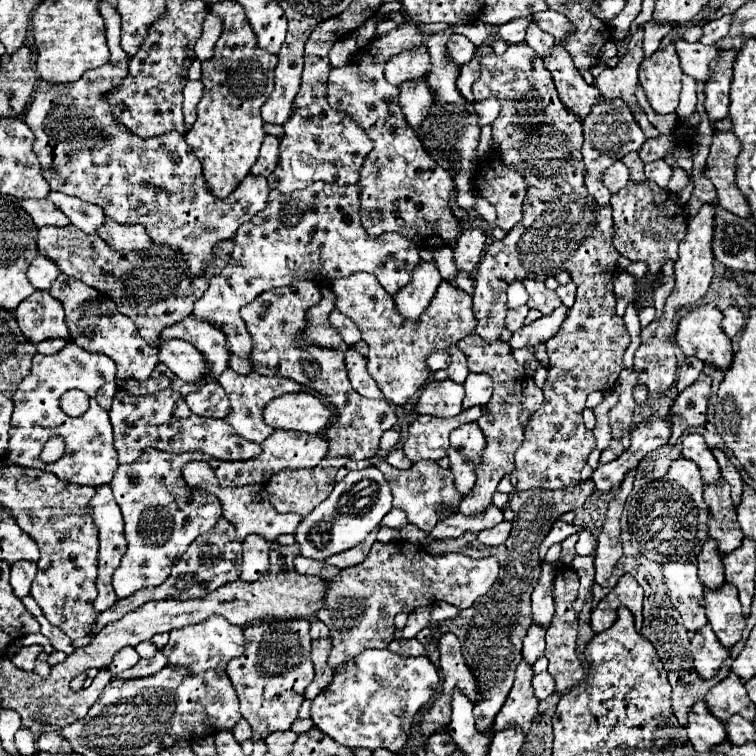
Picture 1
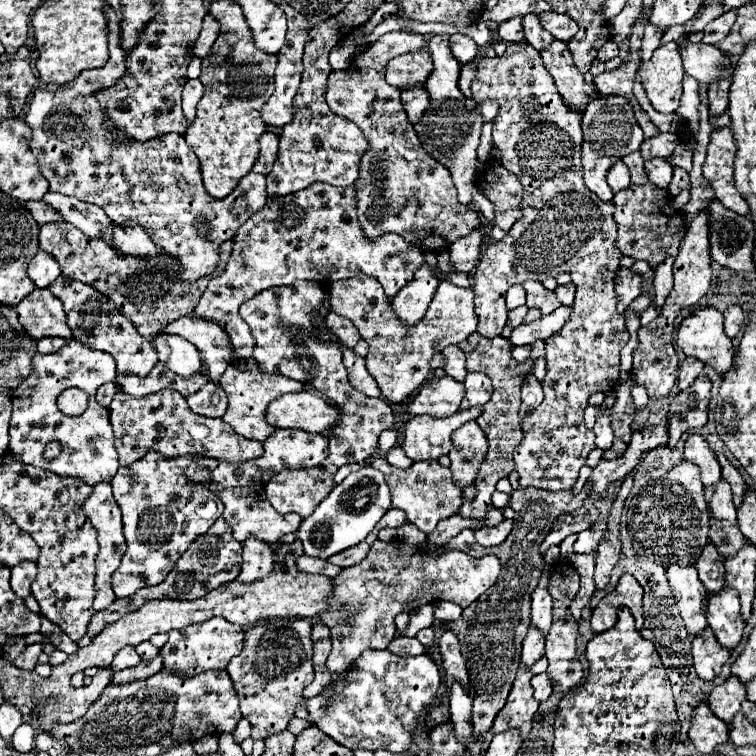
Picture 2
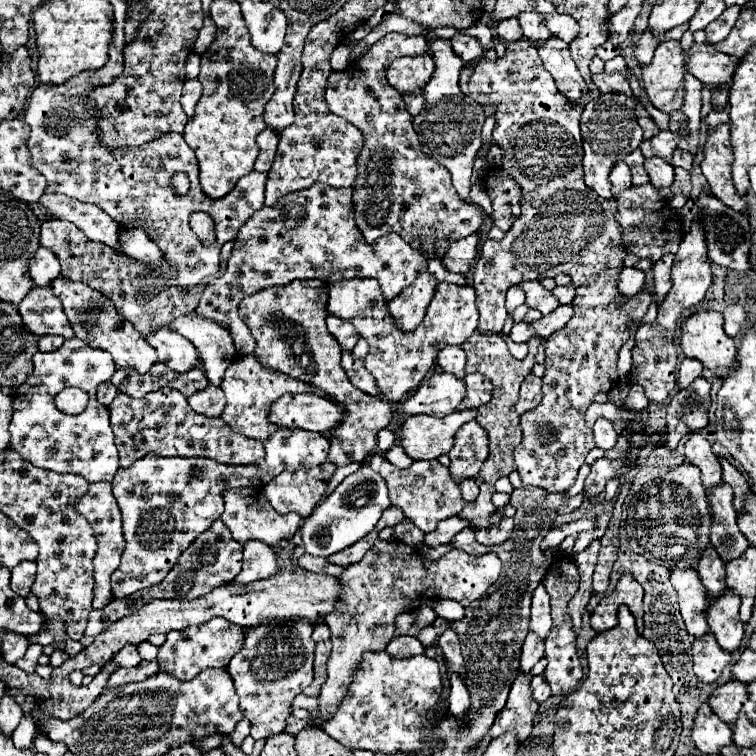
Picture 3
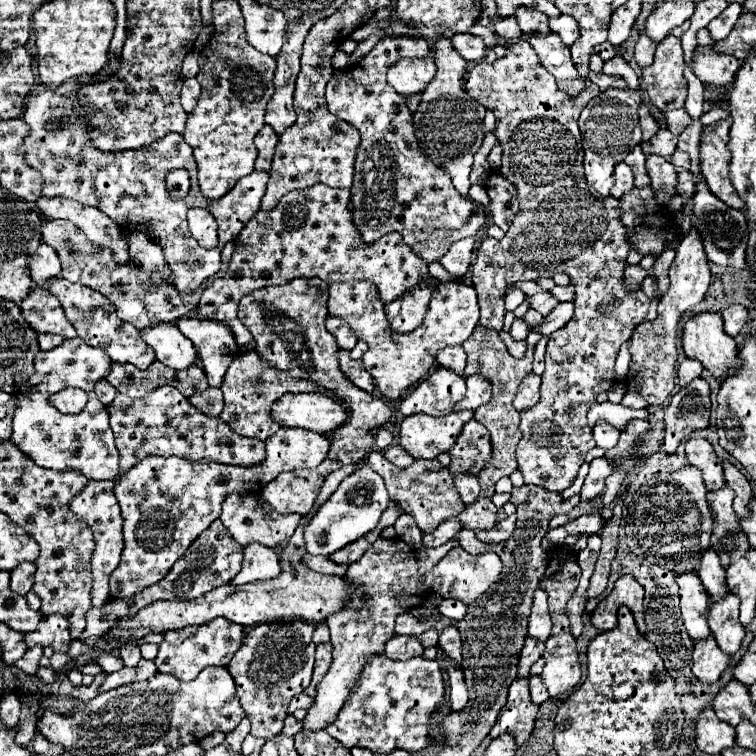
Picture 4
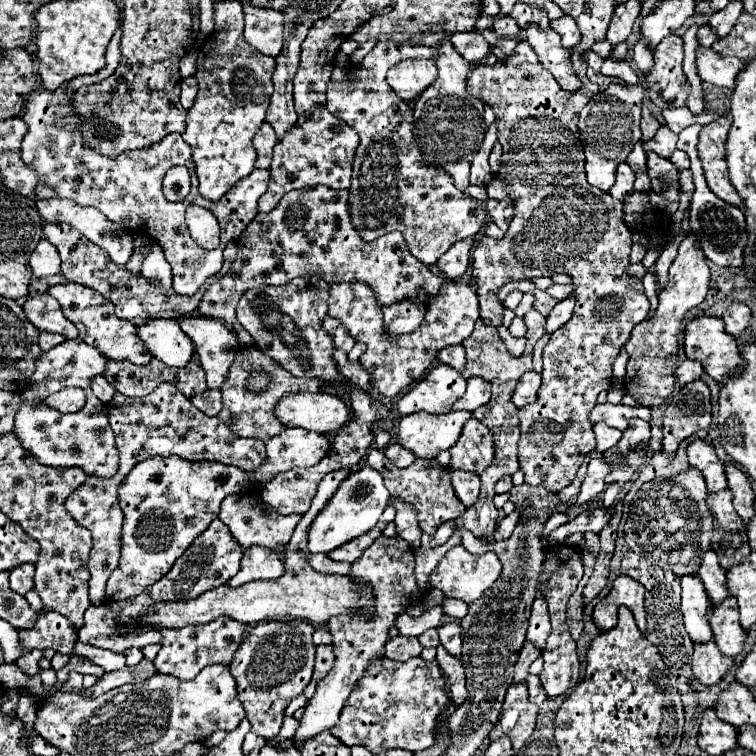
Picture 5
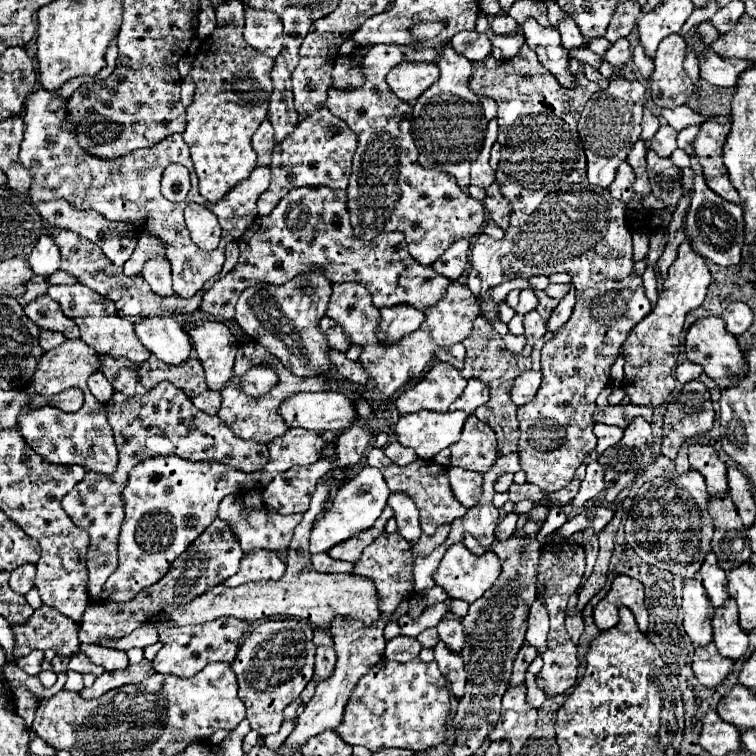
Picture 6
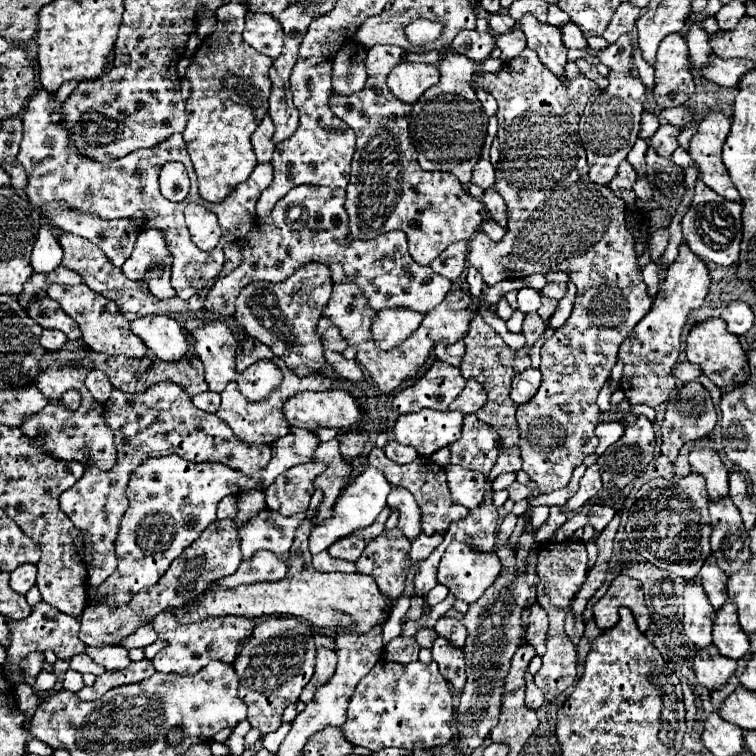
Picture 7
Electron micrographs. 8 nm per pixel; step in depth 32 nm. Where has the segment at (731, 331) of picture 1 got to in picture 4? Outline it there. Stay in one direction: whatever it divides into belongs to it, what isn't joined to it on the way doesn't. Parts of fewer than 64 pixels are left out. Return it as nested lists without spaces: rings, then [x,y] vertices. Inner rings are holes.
[[[732,304],[722,312],[722,316],[724,316],[724,332],[728,336],[738,336],[738,332],[748,320],[748,310],[740,304]]]

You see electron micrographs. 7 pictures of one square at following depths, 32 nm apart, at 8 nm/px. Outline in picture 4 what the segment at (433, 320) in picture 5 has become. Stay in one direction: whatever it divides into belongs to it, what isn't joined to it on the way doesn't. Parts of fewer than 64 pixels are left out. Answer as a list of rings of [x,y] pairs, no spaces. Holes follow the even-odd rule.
[[[350,280],[350,282],[332,284],[328,292],[330,292],[328,314],[348,322],[354,334],[366,340],[370,350],[362,356],[364,368],[372,374],[376,388],[388,400],[398,400],[408,388],[416,386],[434,366],[438,350],[468,340],[480,316],[476,290],[472,286],[464,286],[456,282],[440,282],[438,288],[434,290],[424,322],[412,334],[398,334],[390,330],[388,318],[384,314],[384,302],[380,300],[376,284],[372,284],[370,280]]]

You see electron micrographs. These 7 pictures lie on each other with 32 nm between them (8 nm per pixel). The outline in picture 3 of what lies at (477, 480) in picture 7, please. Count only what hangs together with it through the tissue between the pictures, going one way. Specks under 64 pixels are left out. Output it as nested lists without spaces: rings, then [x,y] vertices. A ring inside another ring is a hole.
[[[462,480],[460,482],[460,490],[462,490],[462,498],[466,500],[466,502],[472,502],[472,500],[476,500],[476,496],[478,496],[478,484],[472,480]]]

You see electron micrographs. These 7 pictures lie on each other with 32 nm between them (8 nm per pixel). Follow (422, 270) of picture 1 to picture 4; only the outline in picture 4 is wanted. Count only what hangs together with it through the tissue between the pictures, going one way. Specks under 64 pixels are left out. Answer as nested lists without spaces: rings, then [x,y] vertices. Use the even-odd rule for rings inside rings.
[[[420,280],[420,284],[416,284],[416,288],[408,292],[408,296],[400,296],[400,300],[386,304],[386,316],[392,324],[392,330],[412,332],[414,328],[418,328],[428,310],[430,296],[432,288],[428,288],[426,280]]]

